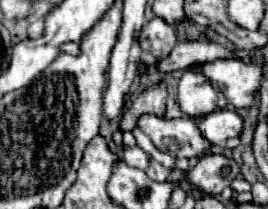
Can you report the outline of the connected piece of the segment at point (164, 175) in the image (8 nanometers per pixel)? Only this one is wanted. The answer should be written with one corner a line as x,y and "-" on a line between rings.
151,159
151,165
149,165
149,169
147,169
147,175
149,175
153,181
159,181
159,183
163,183
163,181
169,179
169,171
167,171
161,163
157,163
157,161
153,161
153,159

